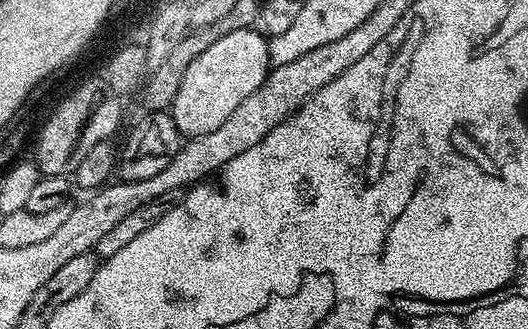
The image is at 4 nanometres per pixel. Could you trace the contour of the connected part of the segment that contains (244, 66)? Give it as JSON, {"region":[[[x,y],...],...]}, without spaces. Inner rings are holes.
{"region":[[[253,28],[228,32],[228,36],[220,36],[216,44],[212,44],[184,72],[184,80],[180,80],[180,92],[176,92],[176,100],[168,111],[170,119],[176,124],[179,135],[189,140],[196,136],[208,136],[208,132],[216,132],[238,105],[266,79],[272,67],[270,64],[270,43],[263,34]]]}

